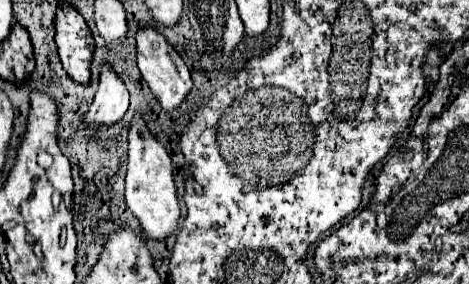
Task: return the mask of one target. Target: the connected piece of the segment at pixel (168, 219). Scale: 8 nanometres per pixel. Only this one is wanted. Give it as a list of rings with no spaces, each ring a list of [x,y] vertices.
[[[135,113],[133,119],[131,119],[127,143],[129,143],[129,165],[127,165],[125,201],[131,209],[131,213],[139,219],[145,237],[161,241],[169,233],[175,231],[177,221],[179,221],[179,213],[181,213],[177,189],[175,189],[175,183],[173,183],[171,157],[165,151],[165,147],[151,135],[141,113]]]

